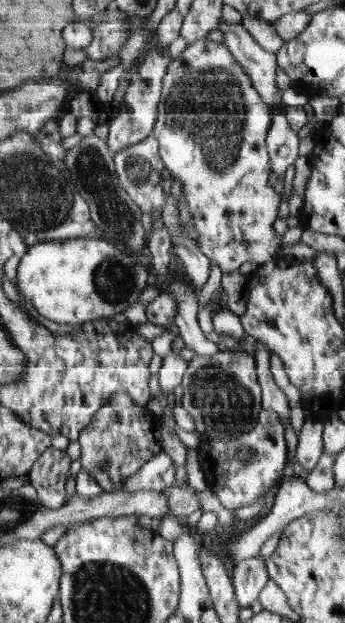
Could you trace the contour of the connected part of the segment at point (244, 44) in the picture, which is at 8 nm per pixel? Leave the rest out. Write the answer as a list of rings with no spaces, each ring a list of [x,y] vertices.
[[[225,19],[221,20],[219,29],[225,37],[226,46],[250,74],[263,101],[285,110],[287,106],[281,102],[277,88],[278,54],[265,51],[242,24],[231,25]]]

